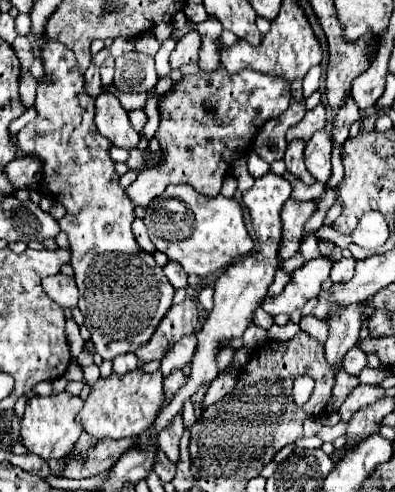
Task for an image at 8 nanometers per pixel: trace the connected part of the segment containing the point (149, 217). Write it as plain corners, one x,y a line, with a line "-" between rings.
170,185
160,199
154,199
146,207
144,223
156,249
166,253
168,259
178,261
188,275
196,273
206,277
226,269
232,261
242,259
242,255
254,249
254,241
244,223
242,205
234,197
202,197
190,185

